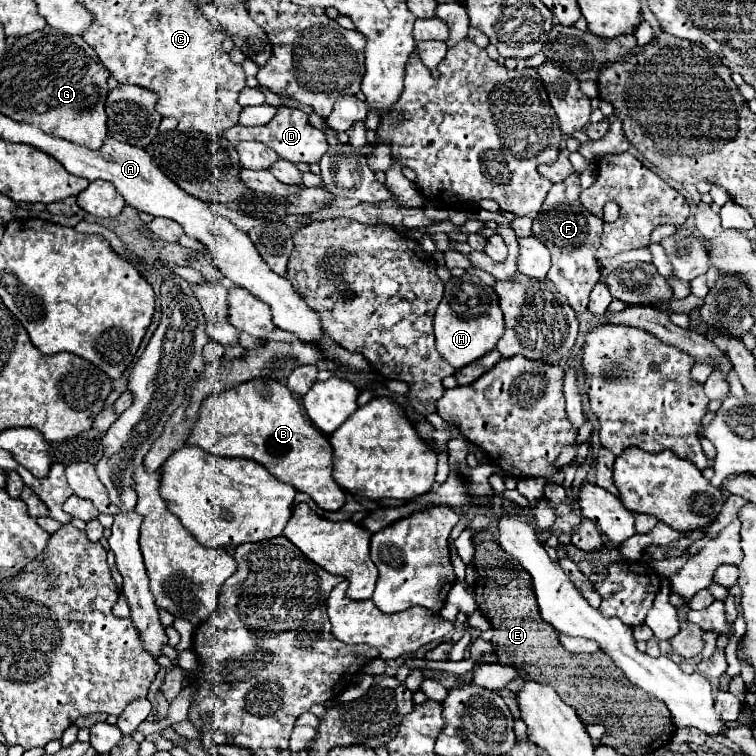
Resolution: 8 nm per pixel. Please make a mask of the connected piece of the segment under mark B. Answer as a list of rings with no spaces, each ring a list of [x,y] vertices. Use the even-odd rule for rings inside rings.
[[[252,379],[210,395],[200,407],[200,417],[192,427],[188,443],[220,457],[254,459],[276,479],[308,493],[326,511],[338,511],[346,503],[346,493],[332,477],[334,465],[328,437],[306,423],[290,389],[280,381]]]

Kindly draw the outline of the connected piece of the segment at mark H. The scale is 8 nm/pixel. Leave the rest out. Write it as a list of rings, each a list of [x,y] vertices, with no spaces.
[[[464,273],[462,277],[452,277],[444,285],[444,297],[434,313],[434,333],[438,353],[456,371],[484,357],[484,353],[496,349],[496,343],[504,335],[504,319],[496,291],[470,273]]]

